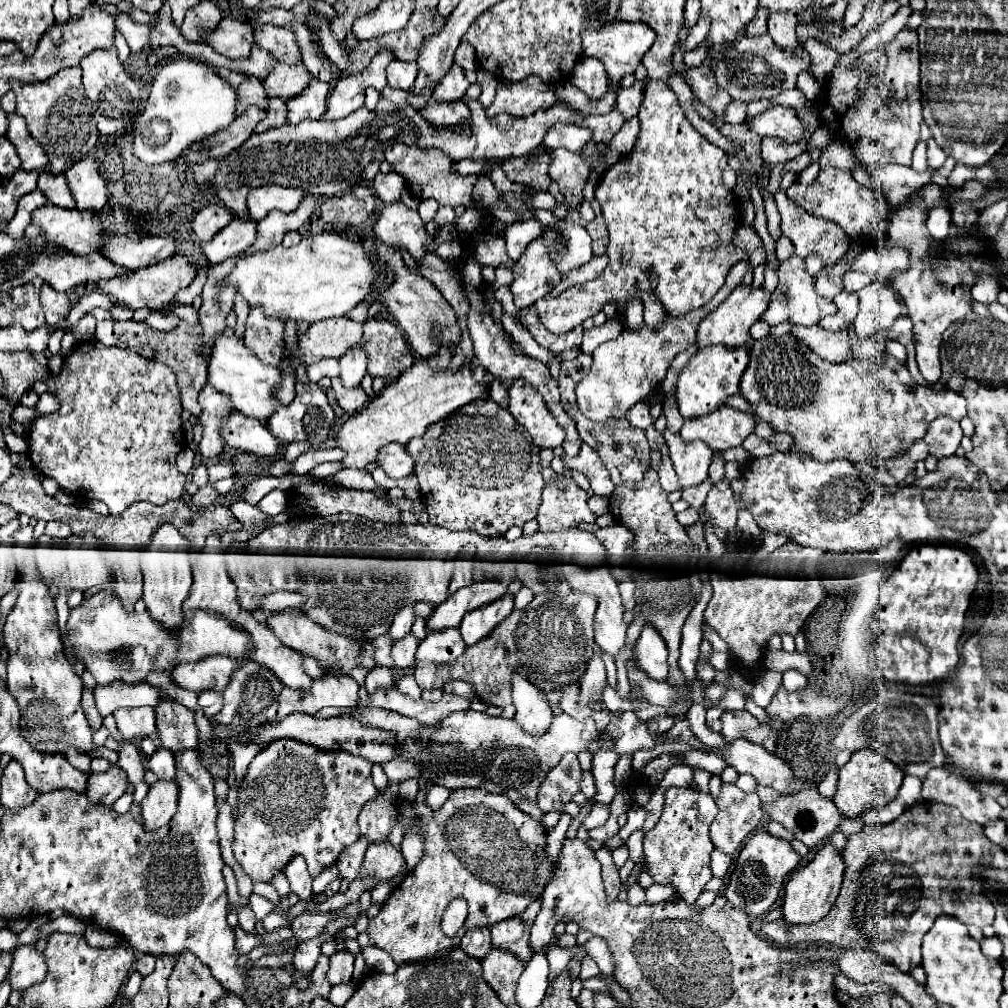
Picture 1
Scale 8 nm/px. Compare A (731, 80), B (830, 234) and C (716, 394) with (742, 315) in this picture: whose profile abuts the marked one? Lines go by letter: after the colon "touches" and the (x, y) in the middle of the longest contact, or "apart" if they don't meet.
A: apart
B: apart
C: touches (722, 344)

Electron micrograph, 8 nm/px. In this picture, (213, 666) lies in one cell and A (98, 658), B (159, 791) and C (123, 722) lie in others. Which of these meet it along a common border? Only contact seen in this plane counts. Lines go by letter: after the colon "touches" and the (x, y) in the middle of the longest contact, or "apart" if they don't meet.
A: touches (205, 657)
B: apart
C: apart

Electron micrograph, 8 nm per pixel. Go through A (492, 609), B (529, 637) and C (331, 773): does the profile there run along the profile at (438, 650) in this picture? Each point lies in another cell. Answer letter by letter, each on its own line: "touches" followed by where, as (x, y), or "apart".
A: touches (461, 637)
B: touches (445, 663)
C: apart

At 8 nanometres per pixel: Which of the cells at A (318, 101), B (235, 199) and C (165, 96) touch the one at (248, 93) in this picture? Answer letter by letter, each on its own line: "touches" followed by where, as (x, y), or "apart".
A: apart
B: apart
C: touches (236, 98)

